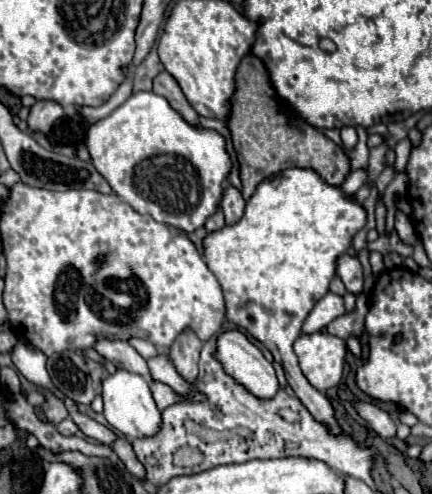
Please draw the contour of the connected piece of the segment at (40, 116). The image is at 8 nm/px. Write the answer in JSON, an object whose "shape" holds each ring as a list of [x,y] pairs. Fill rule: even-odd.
{"shape":[[[37,101],[31,107],[29,113],[29,131],[43,131],[43,134],[48,135],[51,131],[51,125],[61,119],[65,115],[65,109],[55,103],[55,101]]]}

